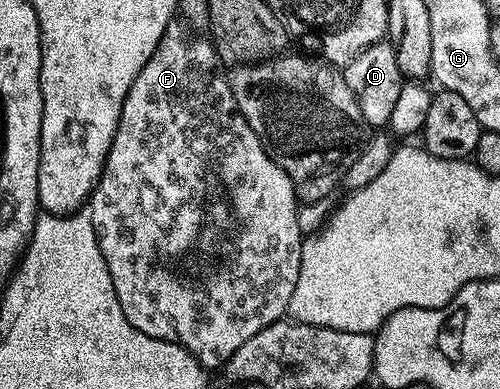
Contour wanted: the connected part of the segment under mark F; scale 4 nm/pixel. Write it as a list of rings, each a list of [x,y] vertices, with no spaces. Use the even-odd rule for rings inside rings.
[[[174,20],[168,24],[159,46],[148,59],[147,66],[139,70],[139,78],[135,78],[123,102],[121,121],[105,159],[101,181],[97,183],[97,189],[88,201],[87,214],[93,220],[99,250],[103,254],[103,262],[107,262],[107,270],[111,274],[119,306],[123,306],[123,314],[127,314],[127,322],[131,322],[135,330],[143,330],[143,334],[151,338],[180,344],[201,363],[202,368],[212,370],[225,365],[231,354],[235,354],[235,350],[239,350],[239,346],[247,342],[247,338],[255,338],[259,330],[271,326],[290,311],[289,303],[299,282],[303,235],[297,217],[299,201],[291,186],[291,178],[287,178],[285,171],[270,158],[255,130],[251,130],[251,126],[237,109],[233,91],[218,61],[214,45],[208,39],[205,41],[191,36],[185,30],[186,25],[180,23]]]

